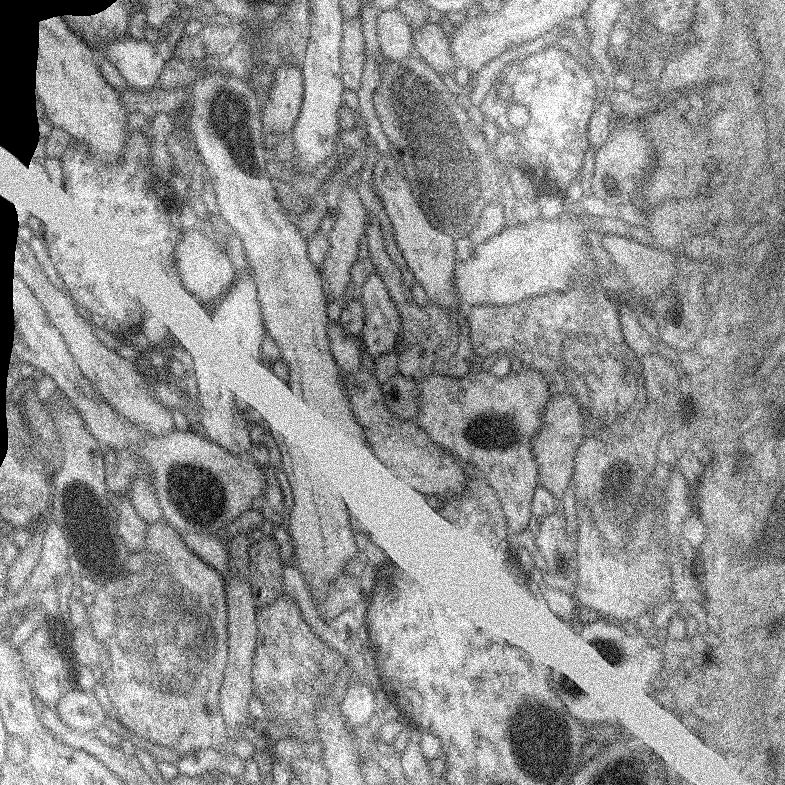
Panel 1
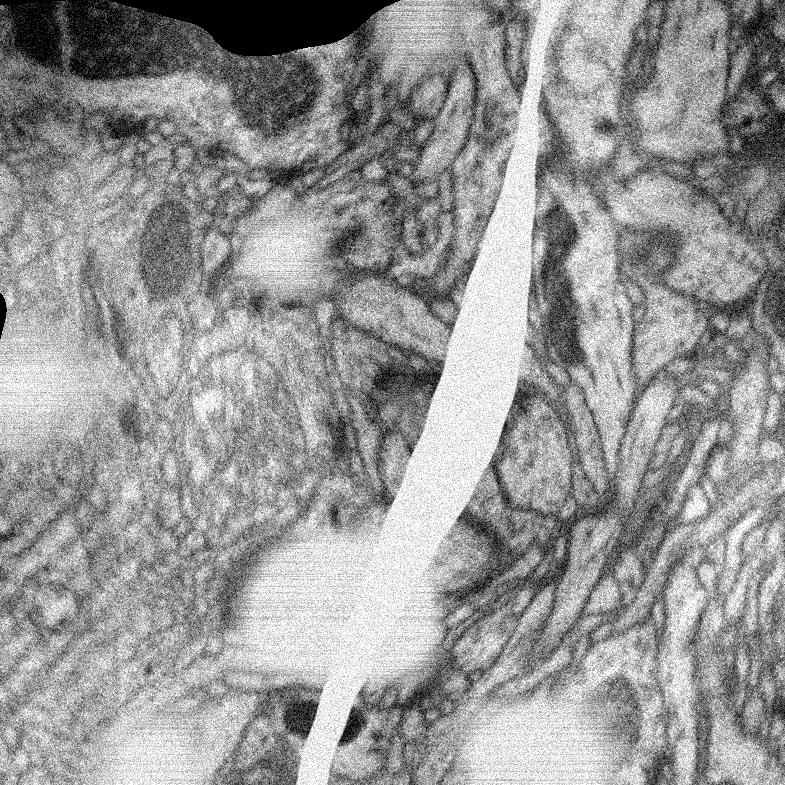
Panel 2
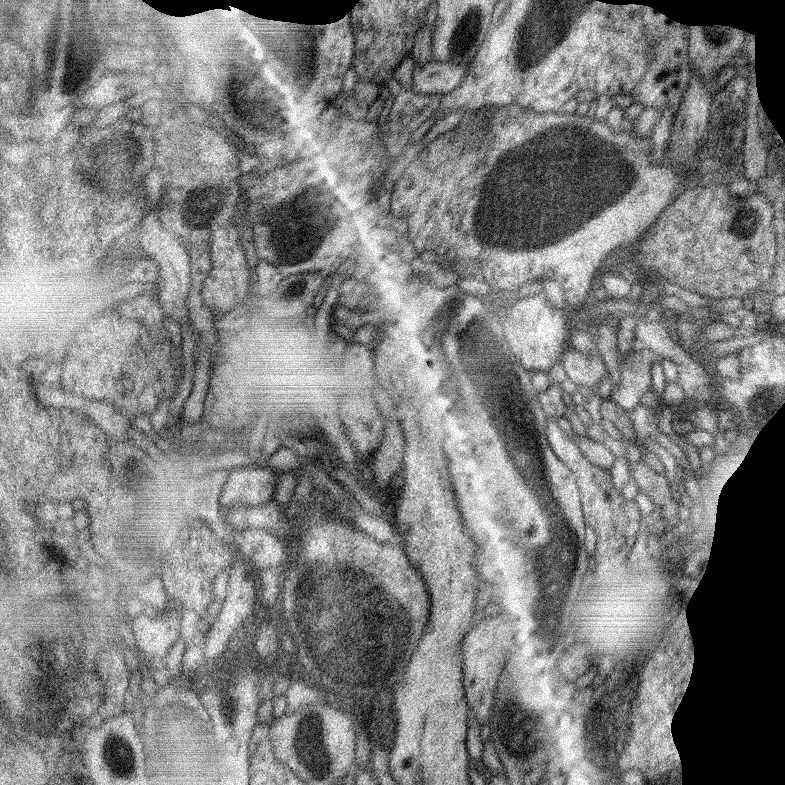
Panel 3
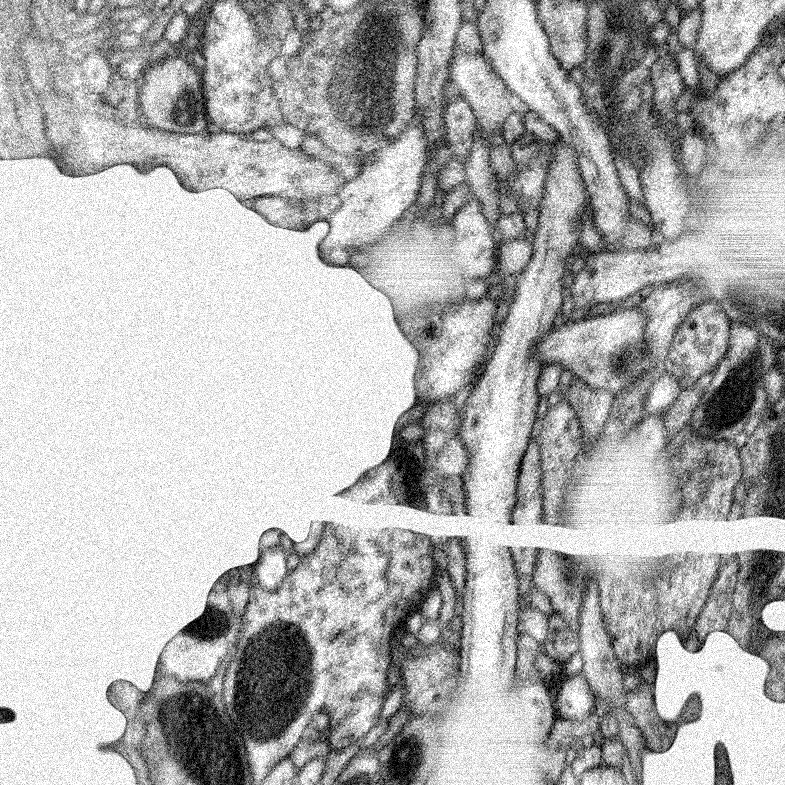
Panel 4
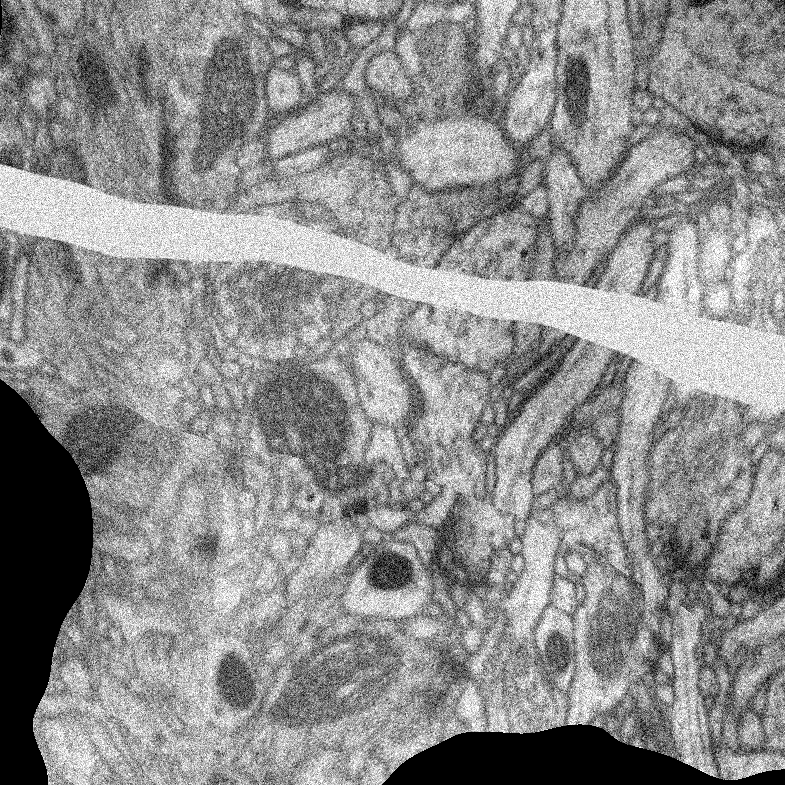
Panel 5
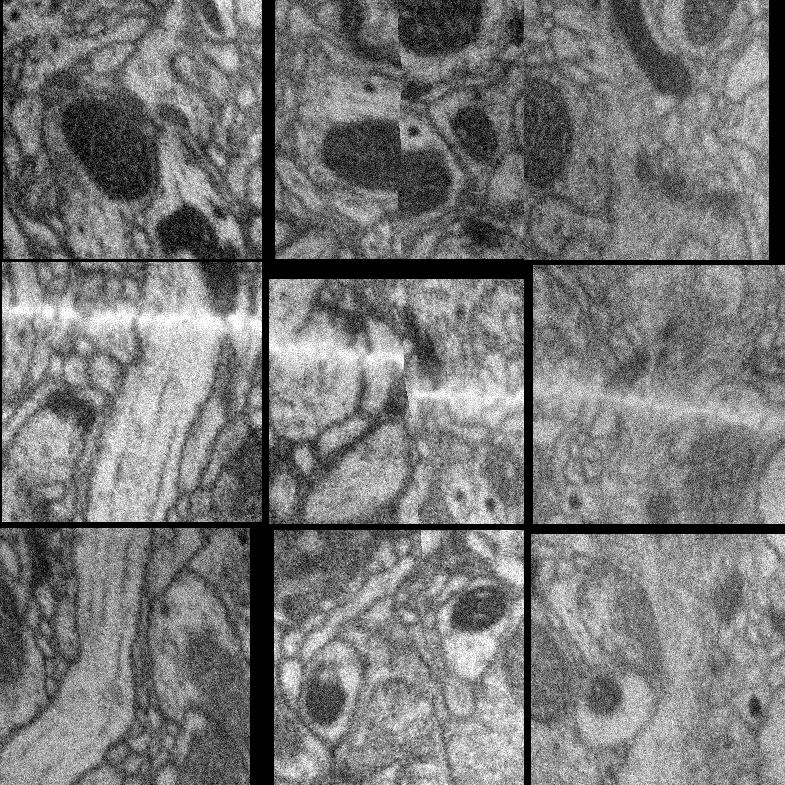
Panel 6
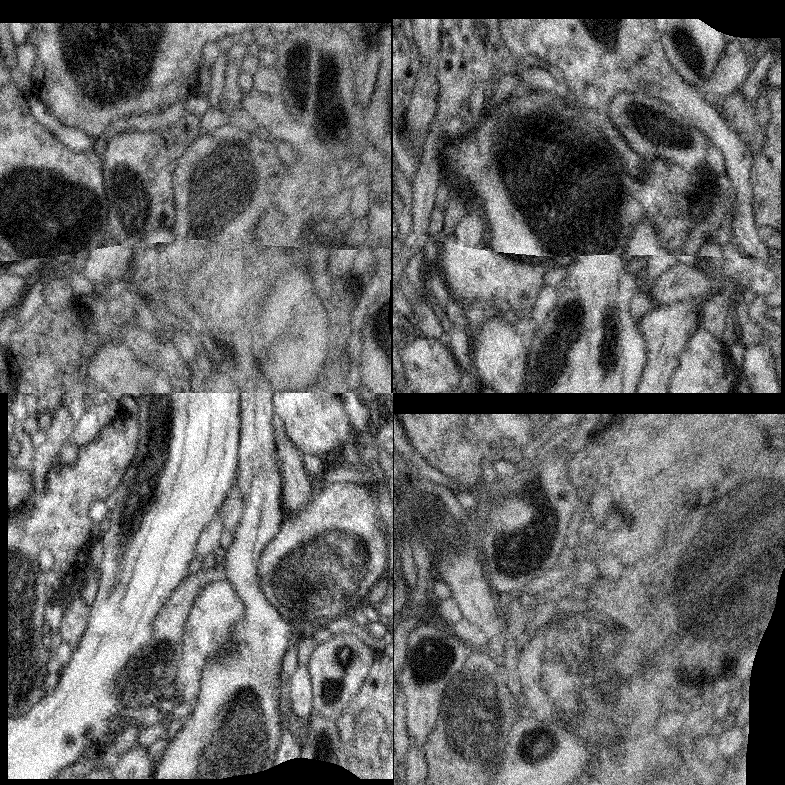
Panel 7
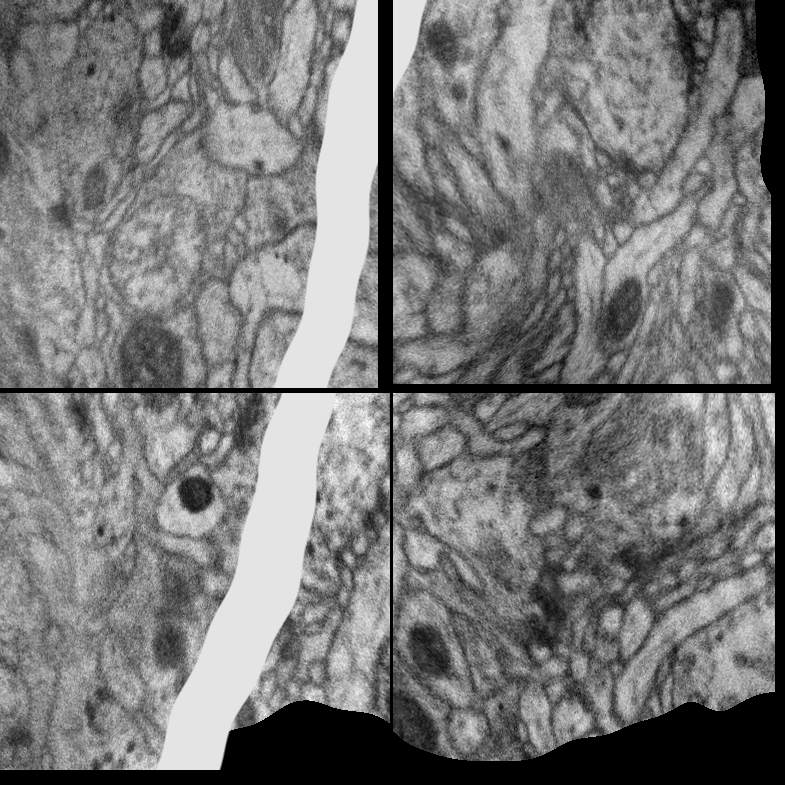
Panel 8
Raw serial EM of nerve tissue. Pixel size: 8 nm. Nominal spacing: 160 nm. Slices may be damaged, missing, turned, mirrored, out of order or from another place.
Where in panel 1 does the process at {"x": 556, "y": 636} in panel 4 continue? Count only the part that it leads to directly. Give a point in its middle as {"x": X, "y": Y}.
{"x": 200, "y": 762}

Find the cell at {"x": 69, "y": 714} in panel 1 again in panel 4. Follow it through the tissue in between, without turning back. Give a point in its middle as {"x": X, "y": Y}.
{"x": 715, "y": 617}

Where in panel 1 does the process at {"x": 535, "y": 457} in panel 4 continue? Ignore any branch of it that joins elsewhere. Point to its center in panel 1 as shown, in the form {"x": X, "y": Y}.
{"x": 289, "y": 667}

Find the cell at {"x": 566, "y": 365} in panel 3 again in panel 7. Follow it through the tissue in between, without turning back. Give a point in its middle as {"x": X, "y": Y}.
{"x": 430, "y": 369}

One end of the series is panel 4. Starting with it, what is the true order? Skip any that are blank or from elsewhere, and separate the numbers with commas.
4, 1, 8, 5, 2, 6, 7, 3

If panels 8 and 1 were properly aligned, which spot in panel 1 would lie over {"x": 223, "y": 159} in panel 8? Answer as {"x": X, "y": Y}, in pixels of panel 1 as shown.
{"x": 512, "y": 293}

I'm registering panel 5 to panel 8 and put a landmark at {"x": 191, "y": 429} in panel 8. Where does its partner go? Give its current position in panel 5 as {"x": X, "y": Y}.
{"x": 368, "y": 506}

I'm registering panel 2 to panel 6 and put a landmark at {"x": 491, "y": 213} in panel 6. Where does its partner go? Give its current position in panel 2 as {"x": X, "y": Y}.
{"x": 240, "y": 301}

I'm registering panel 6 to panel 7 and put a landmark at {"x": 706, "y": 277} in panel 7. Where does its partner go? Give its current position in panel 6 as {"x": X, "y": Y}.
{"x": 309, "y": 230}

